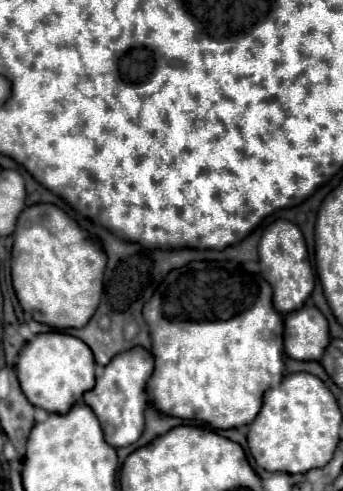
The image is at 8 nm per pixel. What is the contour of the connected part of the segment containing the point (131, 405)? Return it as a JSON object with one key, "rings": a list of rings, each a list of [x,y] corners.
{"rings":[[[130,349],[120,355],[116,355],[106,367],[102,377],[96,379],[96,387],[88,393],[84,393],[84,403],[96,413],[106,443],[112,447],[126,447],[138,441],[144,429],[144,409],[148,405],[146,395],[146,381],[154,373],[154,359],[150,357],[150,351],[146,349]]]}

